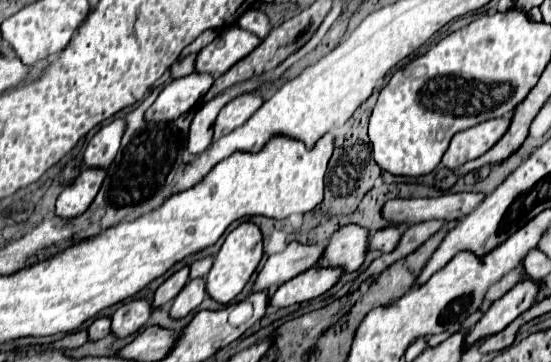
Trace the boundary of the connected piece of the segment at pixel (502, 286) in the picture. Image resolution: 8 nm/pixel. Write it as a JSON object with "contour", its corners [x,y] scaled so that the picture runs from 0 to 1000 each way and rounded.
{"contour":[[[946,729],[946,735],[938,735],[938,746],[917,757],[917,762],[887,801],[887,818],[880,818],[880,840],[873,845],[873,856],[880,862],[880,856],[891,845],[891,834],[898,834],[906,818],[913,818],[924,796],[931,796],[931,790],[946,773],[946,757],[949,757],[949,751],[953,751],[953,746],[949,746],[949,729]]]}

